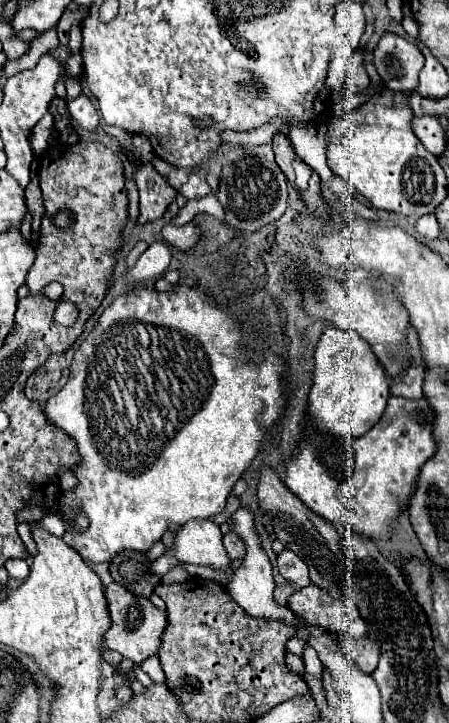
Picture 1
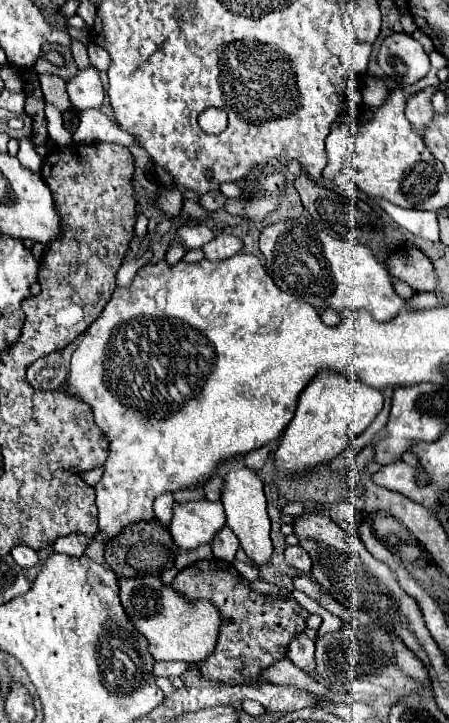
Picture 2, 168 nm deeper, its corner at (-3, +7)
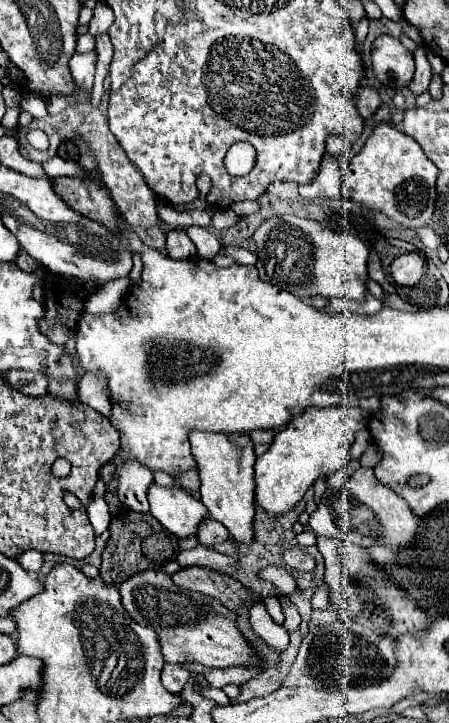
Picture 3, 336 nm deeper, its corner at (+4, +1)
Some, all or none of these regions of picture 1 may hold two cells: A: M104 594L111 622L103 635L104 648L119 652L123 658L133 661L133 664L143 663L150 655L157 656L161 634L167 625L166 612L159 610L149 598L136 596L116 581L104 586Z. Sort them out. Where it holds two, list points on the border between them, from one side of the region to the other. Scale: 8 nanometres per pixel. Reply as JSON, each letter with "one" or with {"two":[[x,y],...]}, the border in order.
{"A":"one"}

